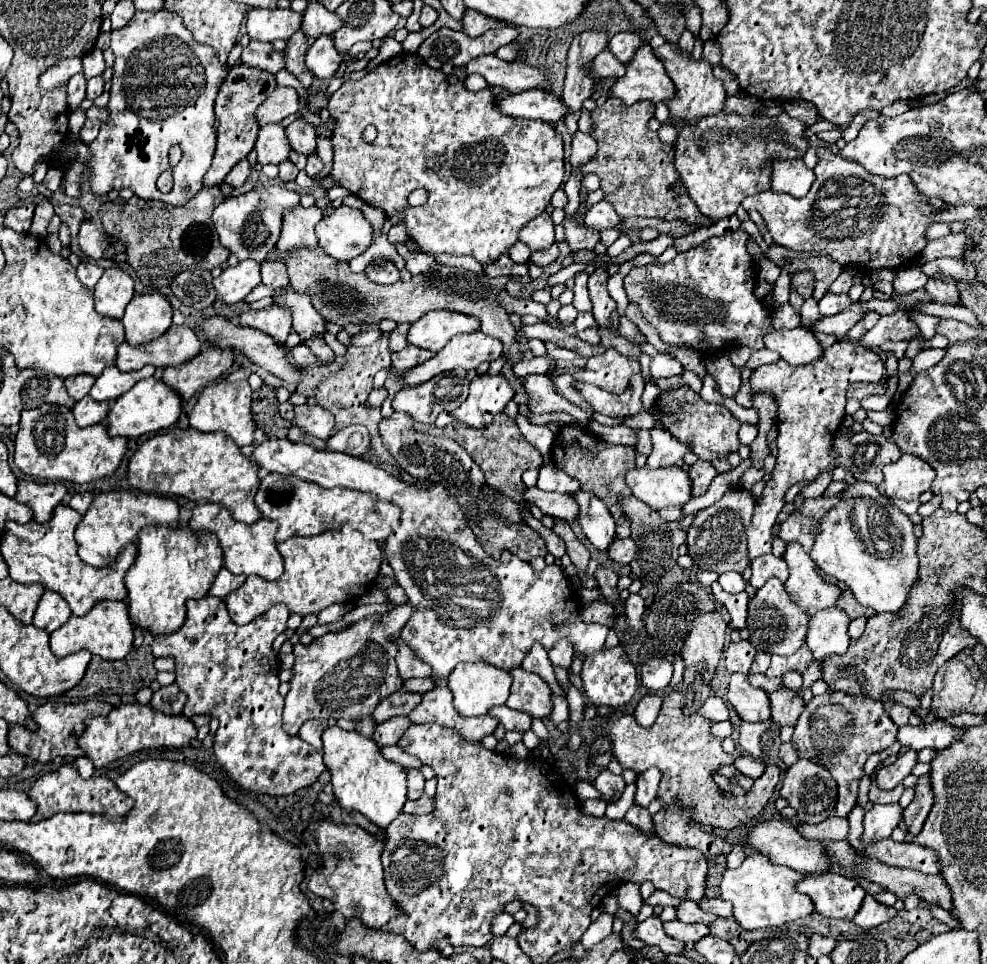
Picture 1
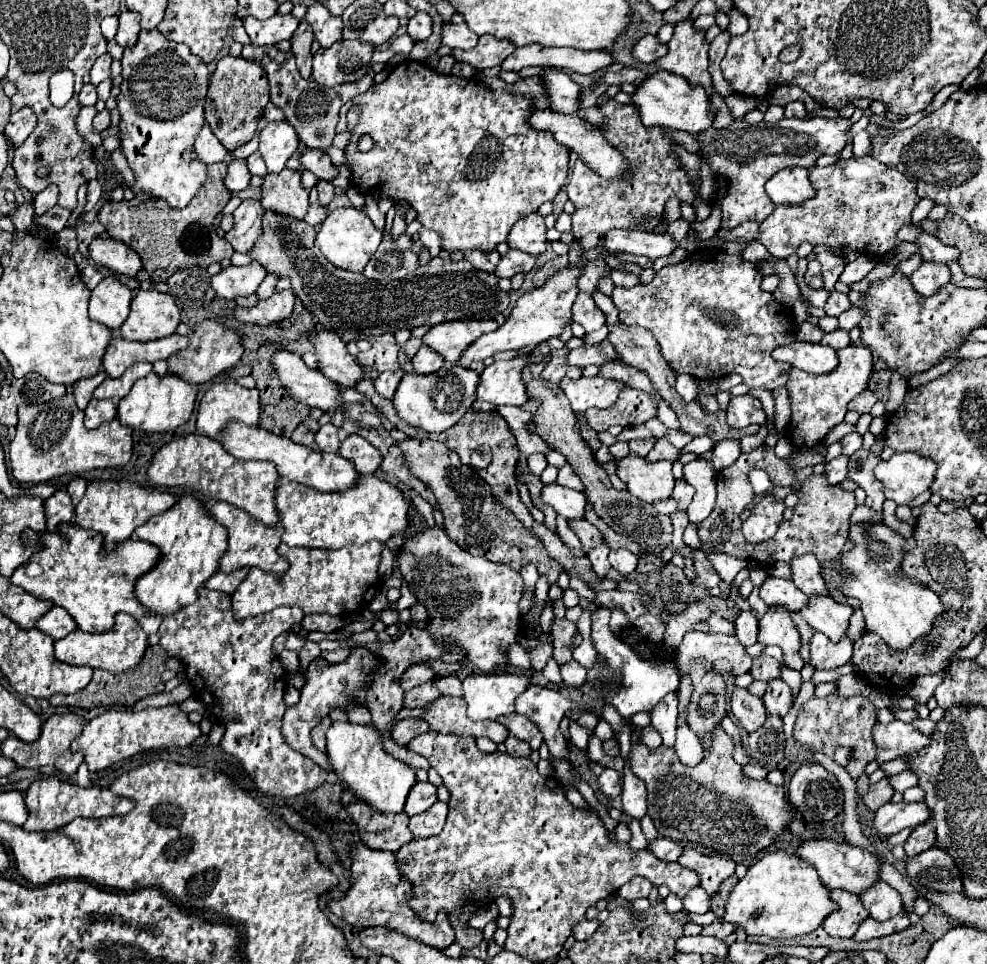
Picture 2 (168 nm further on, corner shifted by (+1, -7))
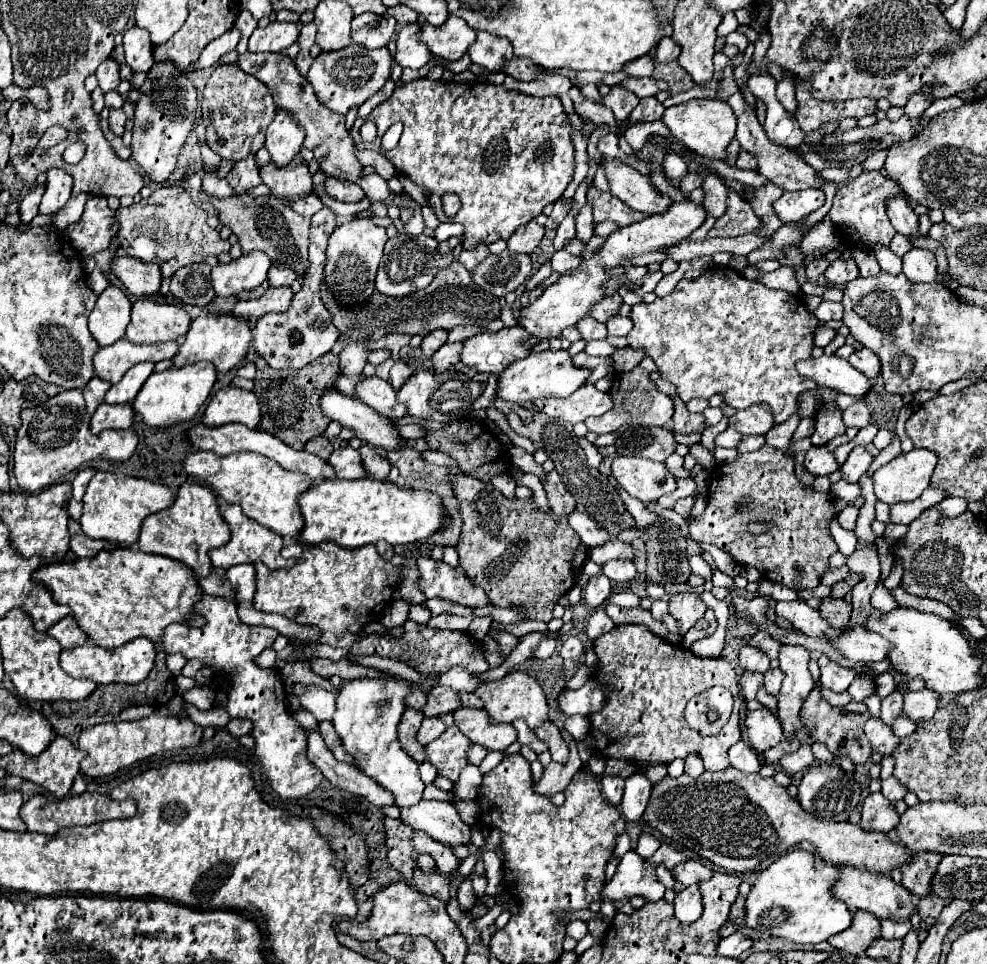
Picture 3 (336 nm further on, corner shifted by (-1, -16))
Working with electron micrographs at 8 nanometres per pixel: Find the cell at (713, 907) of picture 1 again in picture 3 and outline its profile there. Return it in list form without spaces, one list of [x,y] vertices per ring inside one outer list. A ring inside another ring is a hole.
[[[693,884],[689,888],[685,888],[681,894],[677,894],[675,898],[675,918],[691,924],[695,920],[699,920],[701,912],[703,912],[703,896],[699,892],[699,884]]]

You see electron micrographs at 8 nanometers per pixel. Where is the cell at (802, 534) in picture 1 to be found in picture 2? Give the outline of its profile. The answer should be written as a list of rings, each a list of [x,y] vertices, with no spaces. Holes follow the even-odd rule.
[[[813,553],[797,555],[791,559],[791,573],[793,583],[805,593],[805,595],[827,595],[825,581],[819,575],[819,561]]]

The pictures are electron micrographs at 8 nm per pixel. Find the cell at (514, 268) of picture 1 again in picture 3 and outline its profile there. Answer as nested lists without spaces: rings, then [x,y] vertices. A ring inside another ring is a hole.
[[[479,244],[479,248],[471,248],[471,250],[461,250],[461,254],[459,254],[459,262],[469,270],[469,272],[473,272],[475,270],[475,266],[479,264],[479,262],[483,262],[485,260],[485,256],[489,254],[489,248],[485,246],[485,244]]]

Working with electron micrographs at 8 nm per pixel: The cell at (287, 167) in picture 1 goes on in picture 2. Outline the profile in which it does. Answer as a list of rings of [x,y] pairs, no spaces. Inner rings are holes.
[[[283,169],[281,173],[267,173],[263,181],[263,209],[277,215],[303,221],[309,211],[309,193],[301,187],[299,173]]]

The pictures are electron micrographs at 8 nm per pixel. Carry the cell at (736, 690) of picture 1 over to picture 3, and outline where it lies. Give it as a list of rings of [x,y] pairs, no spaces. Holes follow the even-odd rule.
[[[759,708],[755,712],[747,712],[745,728],[747,728],[747,736],[749,736],[751,746],[759,754],[769,750],[769,748],[773,748],[775,744],[779,744],[783,740],[781,722],[767,708]]]

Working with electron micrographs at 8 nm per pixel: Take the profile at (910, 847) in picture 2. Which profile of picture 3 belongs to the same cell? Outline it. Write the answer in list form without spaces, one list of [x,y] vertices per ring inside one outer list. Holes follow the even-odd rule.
[[[919,852],[915,854],[913,862],[903,866],[901,872],[903,872],[903,886],[919,896],[919,898],[925,898],[931,894],[931,876],[935,876],[935,868],[939,864],[943,856],[939,854],[933,854],[933,852]]]

